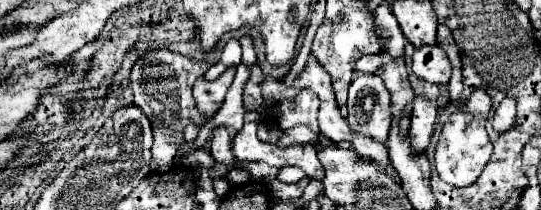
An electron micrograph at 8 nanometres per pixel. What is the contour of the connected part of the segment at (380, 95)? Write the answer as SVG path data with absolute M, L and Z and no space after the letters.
M360 74L348 92L348 124L354 132L386 142L390 132L390 92L378 74Z

